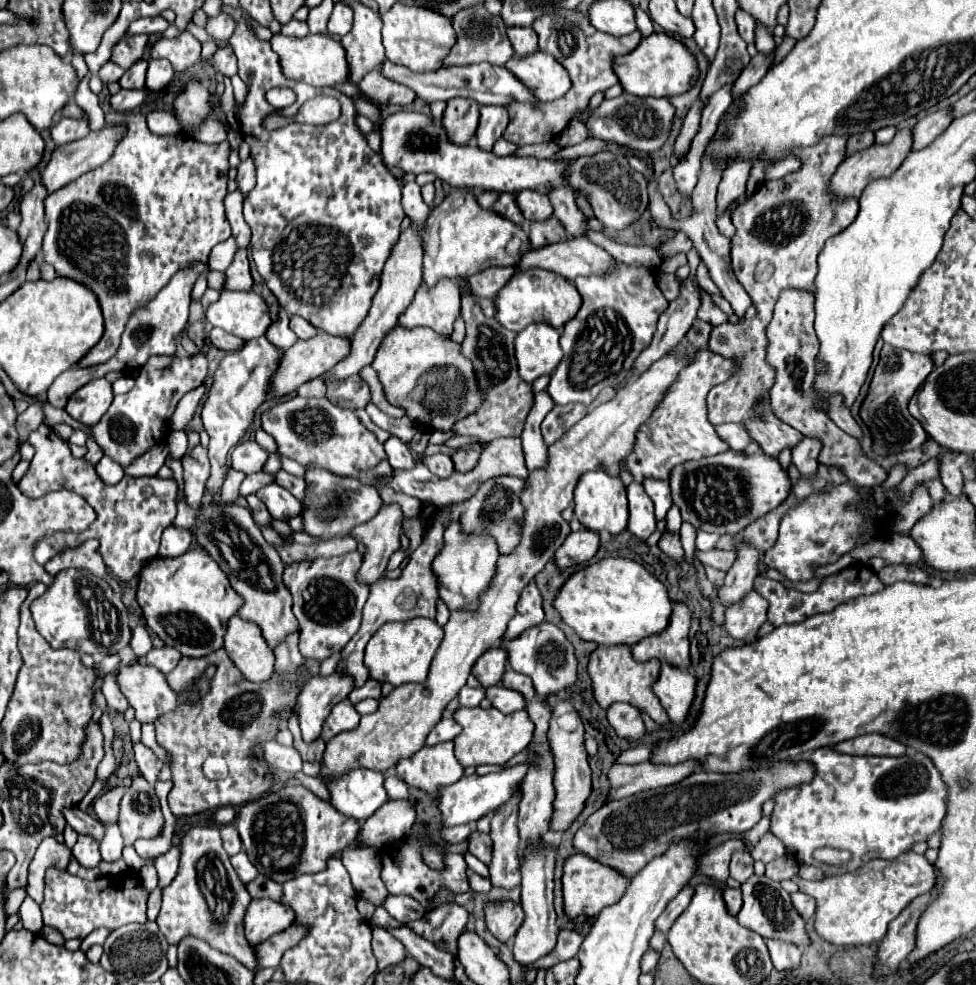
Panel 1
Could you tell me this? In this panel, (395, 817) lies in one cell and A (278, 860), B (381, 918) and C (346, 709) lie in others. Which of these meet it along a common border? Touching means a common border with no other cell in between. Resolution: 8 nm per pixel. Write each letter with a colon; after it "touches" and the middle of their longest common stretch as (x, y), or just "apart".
A: touches (359, 832)
B: apart
C: apart

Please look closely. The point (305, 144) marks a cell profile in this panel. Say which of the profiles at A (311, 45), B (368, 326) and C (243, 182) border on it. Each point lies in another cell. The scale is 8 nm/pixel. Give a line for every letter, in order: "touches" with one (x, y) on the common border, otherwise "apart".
A: touches (290, 77)
B: touches (378, 287)
C: touches (255, 175)

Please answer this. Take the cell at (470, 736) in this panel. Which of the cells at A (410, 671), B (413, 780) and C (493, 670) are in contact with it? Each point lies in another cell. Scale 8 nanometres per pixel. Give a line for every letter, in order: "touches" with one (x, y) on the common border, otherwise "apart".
A: apart
B: touches (455, 756)
C: apart

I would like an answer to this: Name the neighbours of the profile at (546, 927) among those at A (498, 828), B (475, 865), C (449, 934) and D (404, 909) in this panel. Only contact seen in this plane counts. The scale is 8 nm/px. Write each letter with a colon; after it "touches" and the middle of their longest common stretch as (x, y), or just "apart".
A: touches (520, 874)
B: apart
C: apart
D: apart

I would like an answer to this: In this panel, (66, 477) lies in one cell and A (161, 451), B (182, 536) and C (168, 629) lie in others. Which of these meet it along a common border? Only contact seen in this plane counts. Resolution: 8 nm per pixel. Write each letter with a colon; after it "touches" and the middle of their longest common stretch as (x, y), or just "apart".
A: touches (140, 475)
B: touches (160, 538)
C: touches (144, 564)

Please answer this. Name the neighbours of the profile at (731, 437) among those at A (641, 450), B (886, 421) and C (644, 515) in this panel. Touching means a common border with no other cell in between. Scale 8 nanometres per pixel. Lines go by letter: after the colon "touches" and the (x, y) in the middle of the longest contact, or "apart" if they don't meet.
A: touches (720, 437)
B: apart
C: apart

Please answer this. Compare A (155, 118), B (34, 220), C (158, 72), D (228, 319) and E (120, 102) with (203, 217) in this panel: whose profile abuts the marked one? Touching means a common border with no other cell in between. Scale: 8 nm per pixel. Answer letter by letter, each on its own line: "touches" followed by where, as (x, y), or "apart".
A: touches (154, 133)
B: touches (46, 223)
C: apart
D: apart
E: touches (123, 111)

